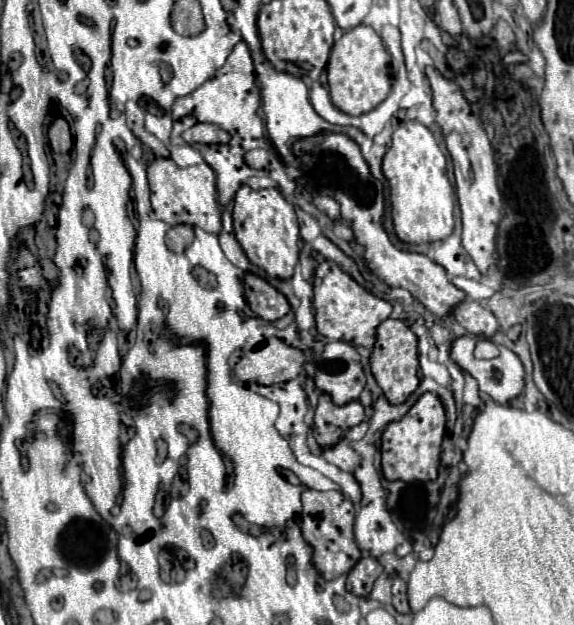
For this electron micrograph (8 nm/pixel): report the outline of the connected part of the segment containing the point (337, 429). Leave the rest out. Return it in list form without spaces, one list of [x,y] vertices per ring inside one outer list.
[[[329,394],[319,396],[319,404],[315,408],[313,418],[313,438],[325,450],[335,446],[349,428],[361,424],[365,420],[365,410],[361,402],[349,402],[345,406],[337,406]]]

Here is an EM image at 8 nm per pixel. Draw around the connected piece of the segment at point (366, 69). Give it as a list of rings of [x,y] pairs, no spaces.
[[[357,26],[341,36],[331,50],[327,64],[327,80],[333,104],[351,116],[361,116],[377,108],[393,86],[391,78],[391,54],[385,50],[381,36],[371,26]]]

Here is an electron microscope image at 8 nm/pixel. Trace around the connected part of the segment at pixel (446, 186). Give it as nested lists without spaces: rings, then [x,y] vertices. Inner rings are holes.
[[[405,122],[393,132],[393,144],[383,158],[383,174],[389,182],[391,218],[395,234],[405,244],[443,240],[453,232],[453,186],[445,174],[445,156],[433,132],[421,122]]]

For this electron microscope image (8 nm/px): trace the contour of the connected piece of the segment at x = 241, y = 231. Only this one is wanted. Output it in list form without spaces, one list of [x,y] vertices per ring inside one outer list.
[[[241,186],[235,194],[233,228],[245,256],[257,268],[273,278],[289,280],[293,276],[293,268],[299,262],[299,218],[293,204],[285,200],[279,188],[253,190],[249,186]]]

